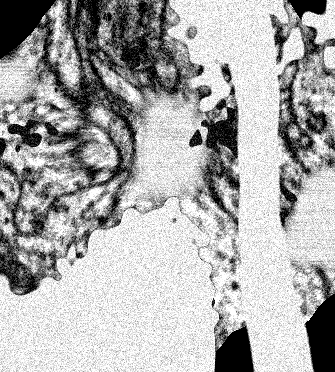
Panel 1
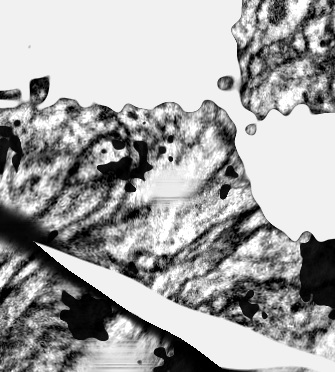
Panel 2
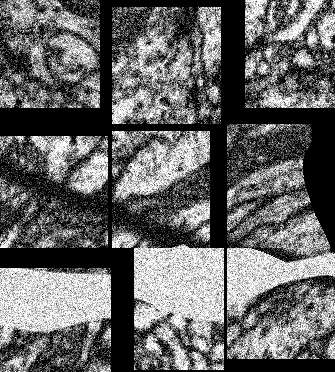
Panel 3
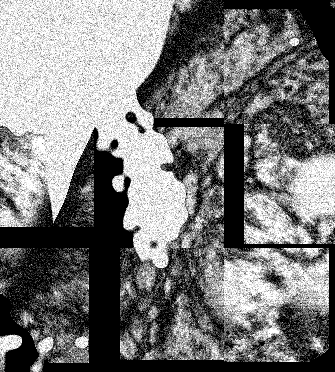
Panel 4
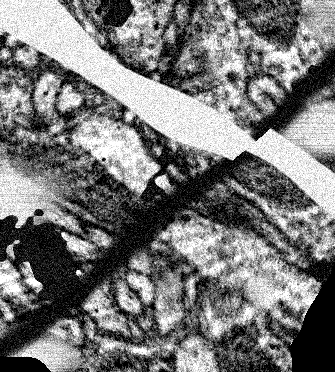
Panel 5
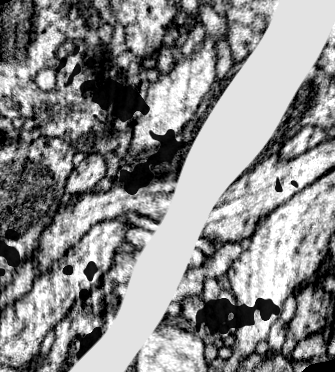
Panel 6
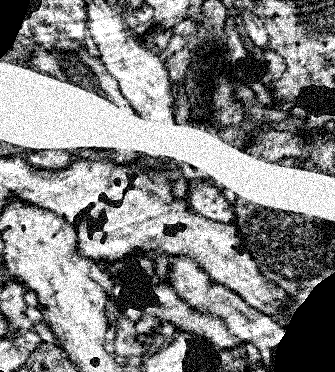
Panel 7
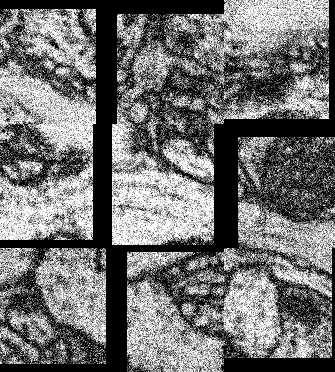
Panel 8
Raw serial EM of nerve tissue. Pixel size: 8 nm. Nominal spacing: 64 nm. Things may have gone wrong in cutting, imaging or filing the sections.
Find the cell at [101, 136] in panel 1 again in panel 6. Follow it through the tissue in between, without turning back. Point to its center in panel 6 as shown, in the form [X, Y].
[87, 175]

